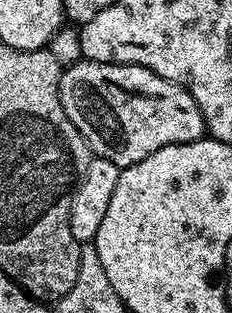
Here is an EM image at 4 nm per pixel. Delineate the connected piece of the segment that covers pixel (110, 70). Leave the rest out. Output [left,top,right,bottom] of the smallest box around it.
[59,60,205,168]

